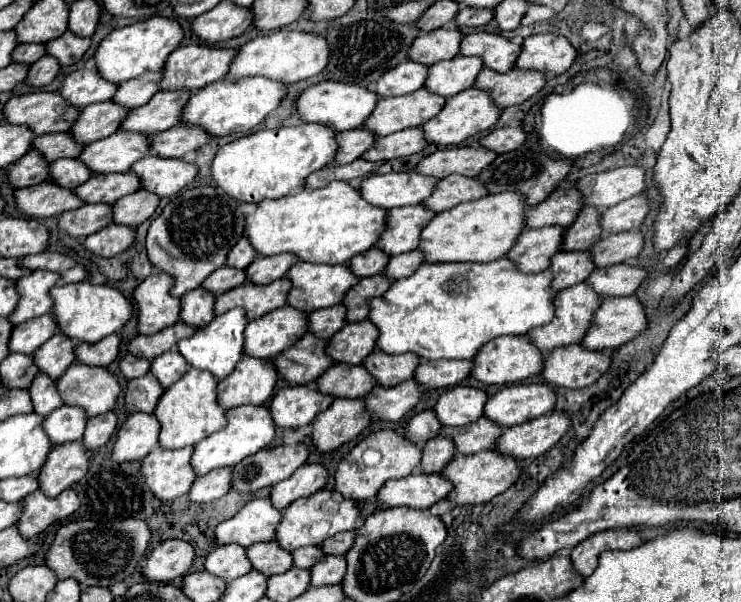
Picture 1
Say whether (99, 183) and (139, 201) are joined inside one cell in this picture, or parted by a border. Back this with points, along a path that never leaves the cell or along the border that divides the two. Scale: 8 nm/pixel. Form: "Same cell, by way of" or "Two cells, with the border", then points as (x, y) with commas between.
Two cells, with the border (112, 206), (118, 200), (120, 200), (120, 198), (123, 198), (128, 194), (133, 194), (134, 192), (137, 192), (139, 189)

